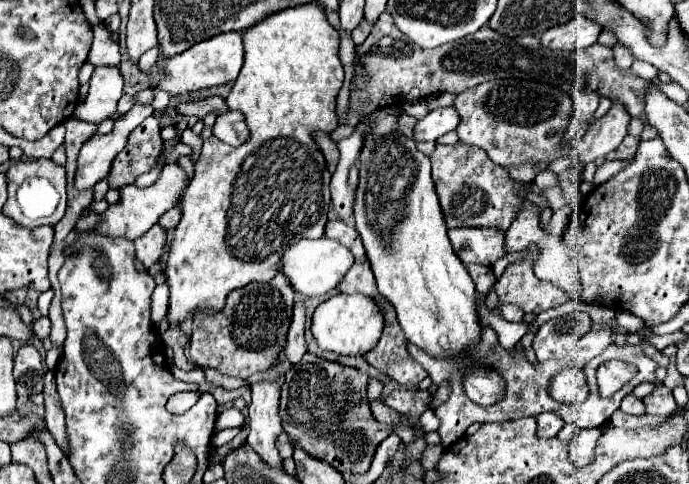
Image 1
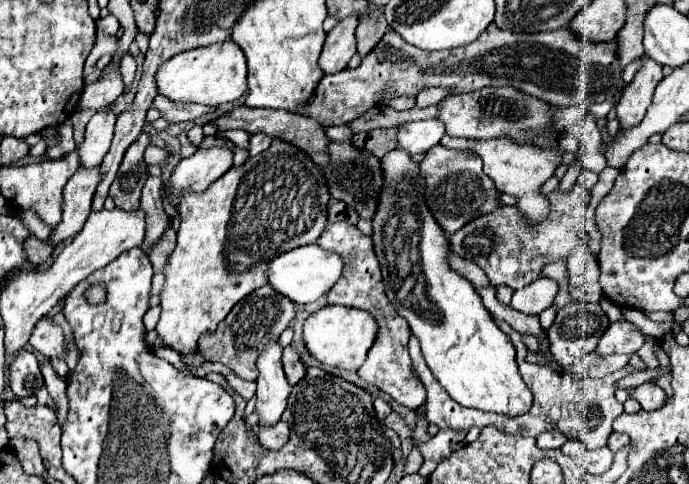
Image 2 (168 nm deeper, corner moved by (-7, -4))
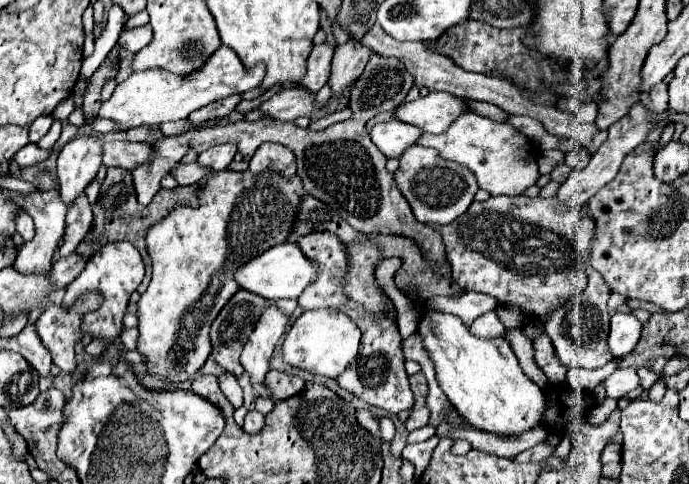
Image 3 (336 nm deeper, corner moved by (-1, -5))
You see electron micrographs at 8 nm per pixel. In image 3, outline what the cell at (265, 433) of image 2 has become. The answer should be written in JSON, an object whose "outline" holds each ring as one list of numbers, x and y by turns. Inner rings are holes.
{"outline":[[249,411,247,417,245,417,243,429,245,429,247,433,257,433,257,431,263,429,263,425,265,425,265,415,261,415,261,413,257,413,257,411]]}

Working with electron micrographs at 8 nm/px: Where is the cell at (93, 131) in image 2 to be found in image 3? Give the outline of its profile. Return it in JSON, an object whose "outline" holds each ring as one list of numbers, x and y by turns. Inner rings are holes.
{"outline":[[81,135,67,143,57,159,59,191,65,203,73,205,75,197,85,191,85,187,97,175,103,161,103,143,99,135]]}

